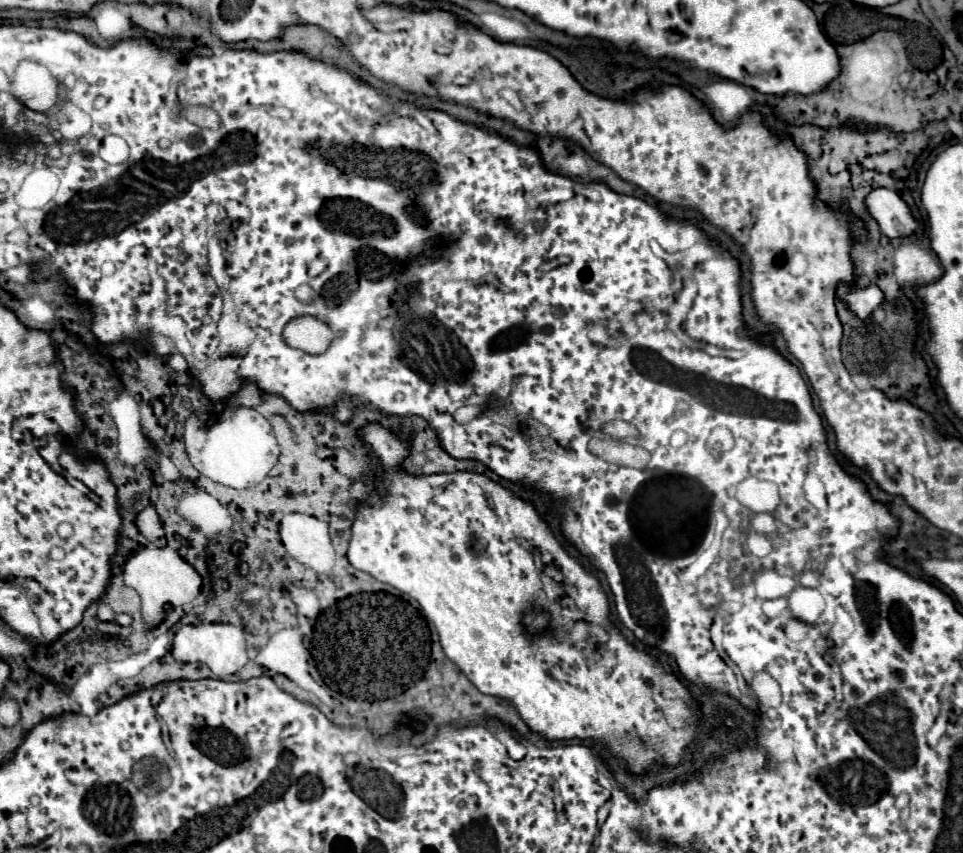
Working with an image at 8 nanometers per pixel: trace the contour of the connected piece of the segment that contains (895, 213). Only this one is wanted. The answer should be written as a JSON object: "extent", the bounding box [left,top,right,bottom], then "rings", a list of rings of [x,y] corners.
{"extent":[866,188,920,238],"rings":[[[888,188],[872,190],[866,196],[866,208],[880,224],[882,234],[886,234],[888,238],[910,236],[920,228],[910,206],[894,190]]]}

